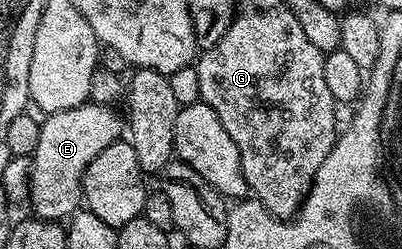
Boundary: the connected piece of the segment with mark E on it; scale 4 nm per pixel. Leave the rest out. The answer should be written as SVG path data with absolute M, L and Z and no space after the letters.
M87 103L68 111L51 113L45 118L46 121L41 122L40 139L32 154L28 198L28 206L35 218L61 222L79 212L83 204L82 176L88 163L92 163L104 147L123 136L124 121L118 118L116 110L109 105Z

